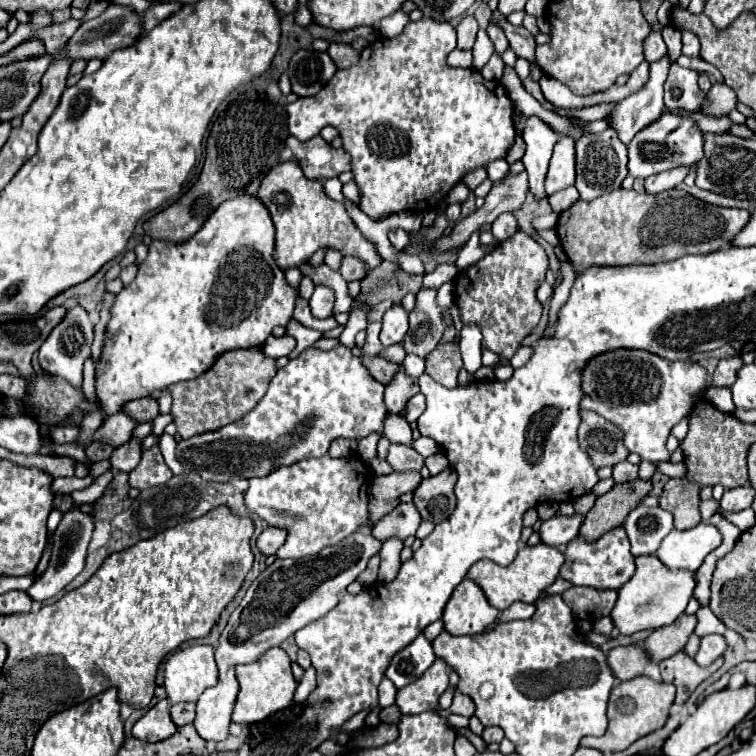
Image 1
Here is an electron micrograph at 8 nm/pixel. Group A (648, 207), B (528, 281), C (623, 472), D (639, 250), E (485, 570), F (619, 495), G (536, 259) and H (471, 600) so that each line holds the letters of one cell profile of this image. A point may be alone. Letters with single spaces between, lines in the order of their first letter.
A D
B G
C
E
F
H

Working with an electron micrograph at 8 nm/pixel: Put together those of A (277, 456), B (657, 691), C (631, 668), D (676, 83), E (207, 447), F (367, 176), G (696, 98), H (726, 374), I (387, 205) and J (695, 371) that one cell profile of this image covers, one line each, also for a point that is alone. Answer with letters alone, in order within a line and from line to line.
A E
B
C
D G
F I
H
J

